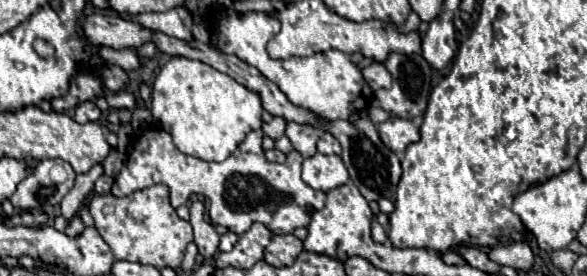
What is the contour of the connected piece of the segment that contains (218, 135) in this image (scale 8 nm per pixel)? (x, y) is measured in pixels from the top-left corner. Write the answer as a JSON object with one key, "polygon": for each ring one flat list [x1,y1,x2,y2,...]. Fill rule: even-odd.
{"polygon":[[172,56,154,80,152,116,154,124,174,138,180,152,220,162,232,154,248,132,262,126,262,104,258,94,250,92,228,74,200,60]]}

